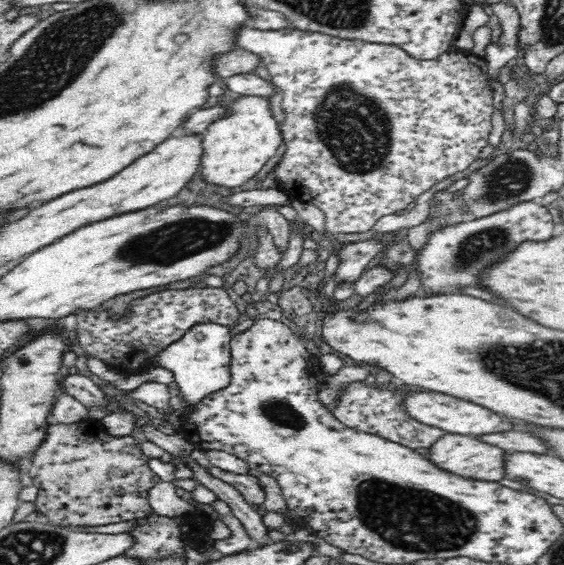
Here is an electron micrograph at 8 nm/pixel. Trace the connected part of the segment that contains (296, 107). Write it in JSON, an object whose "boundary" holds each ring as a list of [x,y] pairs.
{"boundary":[[[245,26],[238,37],[240,48],[249,50],[263,58],[264,66],[268,68],[273,83],[283,91],[281,105],[285,118],[283,124],[280,125],[280,130],[286,150],[282,156],[281,164],[277,168],[277,186],[286,194],[314,204],[322,210],[325,215],[324,226],[331,234],[367,232],[375,226],[379,218],[404,210],[419,195],[429,191],[433,186],[445,180],[447,176],[468,168],[478,158],[481,149],[488,144],[494,105],[493,88],[485,57],[459,50],[447,52],[436,60],[419,61],[412,58],[405,50],[394,45],[345,40],[328,34],[307,32],[295,28],[289,28],[289,30],[257,30]]]}

